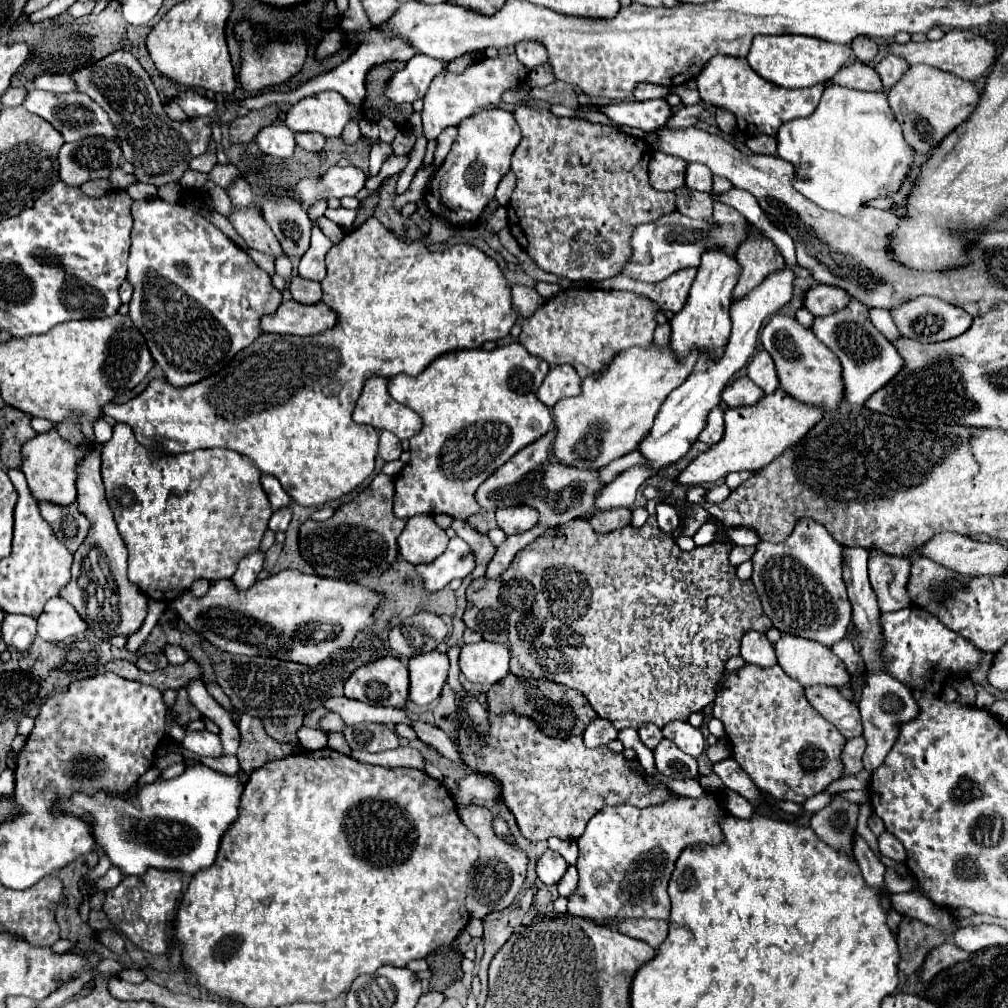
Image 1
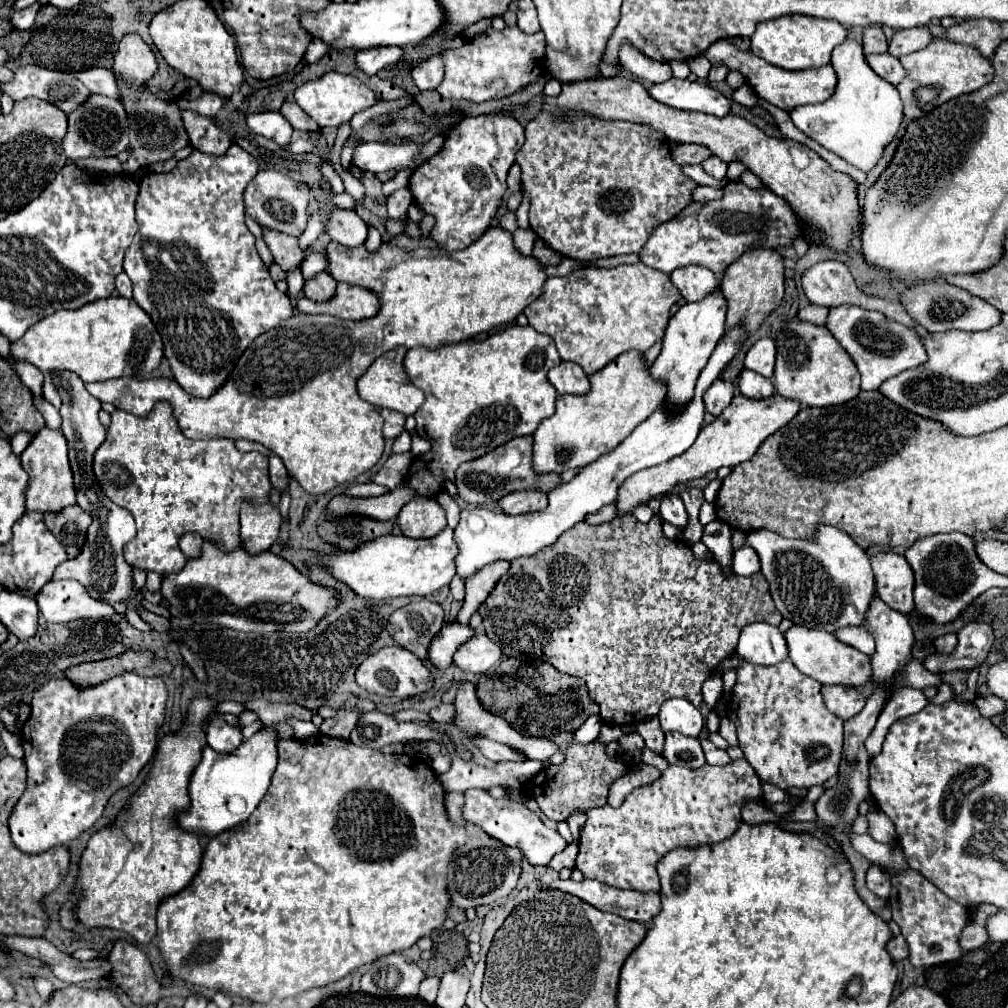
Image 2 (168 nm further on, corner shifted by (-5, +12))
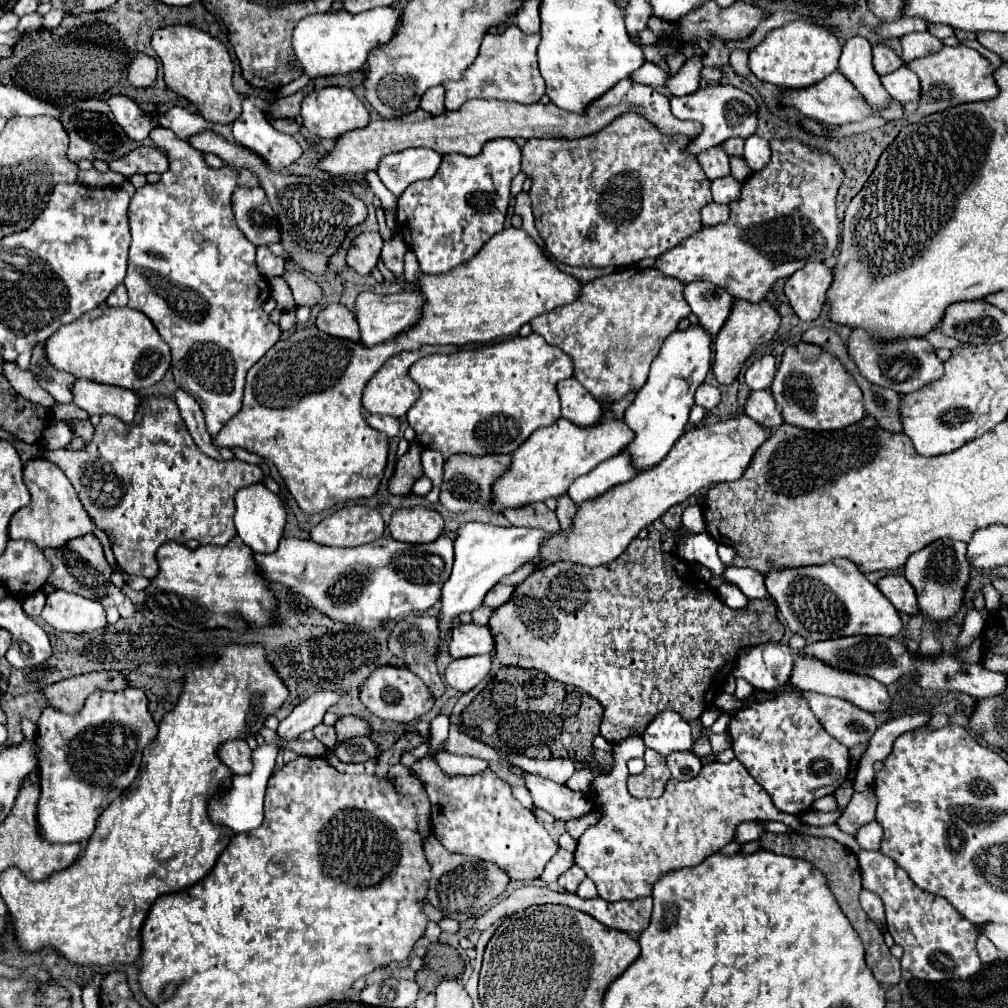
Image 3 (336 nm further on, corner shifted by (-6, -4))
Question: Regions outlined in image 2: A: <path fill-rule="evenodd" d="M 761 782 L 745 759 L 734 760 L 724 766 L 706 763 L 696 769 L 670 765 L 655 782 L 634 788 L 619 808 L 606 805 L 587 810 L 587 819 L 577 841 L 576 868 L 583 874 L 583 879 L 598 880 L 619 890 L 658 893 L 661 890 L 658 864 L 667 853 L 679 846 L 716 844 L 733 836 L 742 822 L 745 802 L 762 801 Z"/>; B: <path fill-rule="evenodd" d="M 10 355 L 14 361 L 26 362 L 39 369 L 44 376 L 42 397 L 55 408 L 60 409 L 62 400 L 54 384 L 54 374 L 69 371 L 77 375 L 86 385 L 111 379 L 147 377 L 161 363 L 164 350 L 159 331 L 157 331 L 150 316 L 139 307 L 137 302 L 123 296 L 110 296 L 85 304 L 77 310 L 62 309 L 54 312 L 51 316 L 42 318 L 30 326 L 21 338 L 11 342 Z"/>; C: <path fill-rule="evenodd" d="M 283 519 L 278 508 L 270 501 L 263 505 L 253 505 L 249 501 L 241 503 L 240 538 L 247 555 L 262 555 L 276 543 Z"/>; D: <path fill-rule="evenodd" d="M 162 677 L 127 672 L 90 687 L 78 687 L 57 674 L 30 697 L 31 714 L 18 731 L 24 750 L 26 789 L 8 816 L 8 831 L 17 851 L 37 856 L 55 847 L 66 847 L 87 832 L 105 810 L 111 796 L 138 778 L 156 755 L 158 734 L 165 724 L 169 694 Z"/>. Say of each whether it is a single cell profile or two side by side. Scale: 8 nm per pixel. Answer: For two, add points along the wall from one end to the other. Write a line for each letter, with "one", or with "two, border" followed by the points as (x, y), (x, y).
A: one
B: one
C: one
D: one

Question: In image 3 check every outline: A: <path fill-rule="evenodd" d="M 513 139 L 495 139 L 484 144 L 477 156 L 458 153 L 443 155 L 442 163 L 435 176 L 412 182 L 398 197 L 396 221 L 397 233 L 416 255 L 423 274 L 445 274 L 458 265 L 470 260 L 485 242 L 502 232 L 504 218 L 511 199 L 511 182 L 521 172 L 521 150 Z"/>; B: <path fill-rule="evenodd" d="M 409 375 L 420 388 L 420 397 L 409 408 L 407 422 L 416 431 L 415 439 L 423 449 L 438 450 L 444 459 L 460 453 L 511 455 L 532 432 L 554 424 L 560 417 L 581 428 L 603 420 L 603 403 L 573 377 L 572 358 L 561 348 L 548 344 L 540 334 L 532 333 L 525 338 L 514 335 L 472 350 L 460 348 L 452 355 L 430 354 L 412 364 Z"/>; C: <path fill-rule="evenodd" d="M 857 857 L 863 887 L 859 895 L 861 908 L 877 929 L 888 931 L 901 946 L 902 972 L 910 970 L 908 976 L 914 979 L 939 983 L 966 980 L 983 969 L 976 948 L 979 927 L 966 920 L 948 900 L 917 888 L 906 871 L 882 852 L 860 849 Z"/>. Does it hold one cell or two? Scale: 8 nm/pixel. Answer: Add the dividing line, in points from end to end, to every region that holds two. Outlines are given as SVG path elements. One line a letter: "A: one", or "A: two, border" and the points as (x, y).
A: one
B: two, border (572, 377), (562, 379), (556, 385), (561, 416)
C: two, border (863, 889), (865, 888), (875, 893), (881, 899), (886, 929)

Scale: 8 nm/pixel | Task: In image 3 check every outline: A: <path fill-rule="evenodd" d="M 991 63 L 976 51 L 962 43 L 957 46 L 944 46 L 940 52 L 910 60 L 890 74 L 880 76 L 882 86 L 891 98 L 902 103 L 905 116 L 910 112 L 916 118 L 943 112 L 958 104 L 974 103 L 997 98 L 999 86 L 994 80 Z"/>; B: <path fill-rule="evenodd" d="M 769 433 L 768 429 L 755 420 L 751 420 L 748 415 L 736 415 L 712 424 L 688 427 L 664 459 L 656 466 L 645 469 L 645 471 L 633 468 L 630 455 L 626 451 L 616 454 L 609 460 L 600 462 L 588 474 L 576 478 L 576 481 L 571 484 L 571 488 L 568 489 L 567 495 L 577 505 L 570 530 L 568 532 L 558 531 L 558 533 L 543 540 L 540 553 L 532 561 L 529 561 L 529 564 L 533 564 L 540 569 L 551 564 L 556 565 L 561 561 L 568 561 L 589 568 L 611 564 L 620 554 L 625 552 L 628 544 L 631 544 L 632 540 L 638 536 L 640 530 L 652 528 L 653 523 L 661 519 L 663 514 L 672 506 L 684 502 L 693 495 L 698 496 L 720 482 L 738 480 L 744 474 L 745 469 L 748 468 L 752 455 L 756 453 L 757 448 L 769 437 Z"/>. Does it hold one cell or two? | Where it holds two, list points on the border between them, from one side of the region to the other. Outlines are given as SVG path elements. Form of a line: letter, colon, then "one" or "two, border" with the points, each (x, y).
A: two, border (905, 64), (919, 80), (920, 97), (917, 101), (906, 102), (903, 105)
B: two, border (640, 471), (631, 479), (617, 483), (601, 494), (592, 496), (577, 505)

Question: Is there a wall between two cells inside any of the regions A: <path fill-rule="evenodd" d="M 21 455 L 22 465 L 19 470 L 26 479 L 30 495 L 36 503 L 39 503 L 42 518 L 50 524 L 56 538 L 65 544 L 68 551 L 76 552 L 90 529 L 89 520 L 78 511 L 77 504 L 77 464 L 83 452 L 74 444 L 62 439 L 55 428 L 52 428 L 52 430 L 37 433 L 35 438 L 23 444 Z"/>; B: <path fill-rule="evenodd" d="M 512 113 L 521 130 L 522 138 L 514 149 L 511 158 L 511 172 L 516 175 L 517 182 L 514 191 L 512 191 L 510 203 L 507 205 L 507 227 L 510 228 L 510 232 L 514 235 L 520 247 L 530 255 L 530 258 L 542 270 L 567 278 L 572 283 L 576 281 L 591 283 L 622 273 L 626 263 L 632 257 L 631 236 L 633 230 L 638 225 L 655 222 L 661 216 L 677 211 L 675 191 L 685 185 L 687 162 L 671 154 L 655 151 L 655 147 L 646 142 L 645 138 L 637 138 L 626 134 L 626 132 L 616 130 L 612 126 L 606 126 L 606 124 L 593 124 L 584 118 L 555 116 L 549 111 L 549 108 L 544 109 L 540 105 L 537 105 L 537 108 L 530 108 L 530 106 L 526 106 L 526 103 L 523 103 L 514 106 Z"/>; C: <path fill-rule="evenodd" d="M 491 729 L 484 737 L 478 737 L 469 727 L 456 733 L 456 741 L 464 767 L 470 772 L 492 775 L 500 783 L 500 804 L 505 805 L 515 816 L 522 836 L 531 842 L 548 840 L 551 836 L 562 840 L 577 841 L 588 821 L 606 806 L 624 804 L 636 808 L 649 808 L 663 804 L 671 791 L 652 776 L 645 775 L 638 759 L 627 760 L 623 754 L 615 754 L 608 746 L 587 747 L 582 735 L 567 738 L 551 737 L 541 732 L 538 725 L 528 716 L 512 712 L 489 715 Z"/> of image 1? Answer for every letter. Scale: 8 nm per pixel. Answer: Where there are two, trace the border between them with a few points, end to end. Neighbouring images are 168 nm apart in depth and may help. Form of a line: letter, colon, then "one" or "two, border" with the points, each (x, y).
A: two, border (76, 502), (73, 501), (67, 505), (58, 505), (49, 501), (39, 503)
B: two, border (655, 151), (648, 160), (649, 182), (659, 190), (674, 191)
C: one

